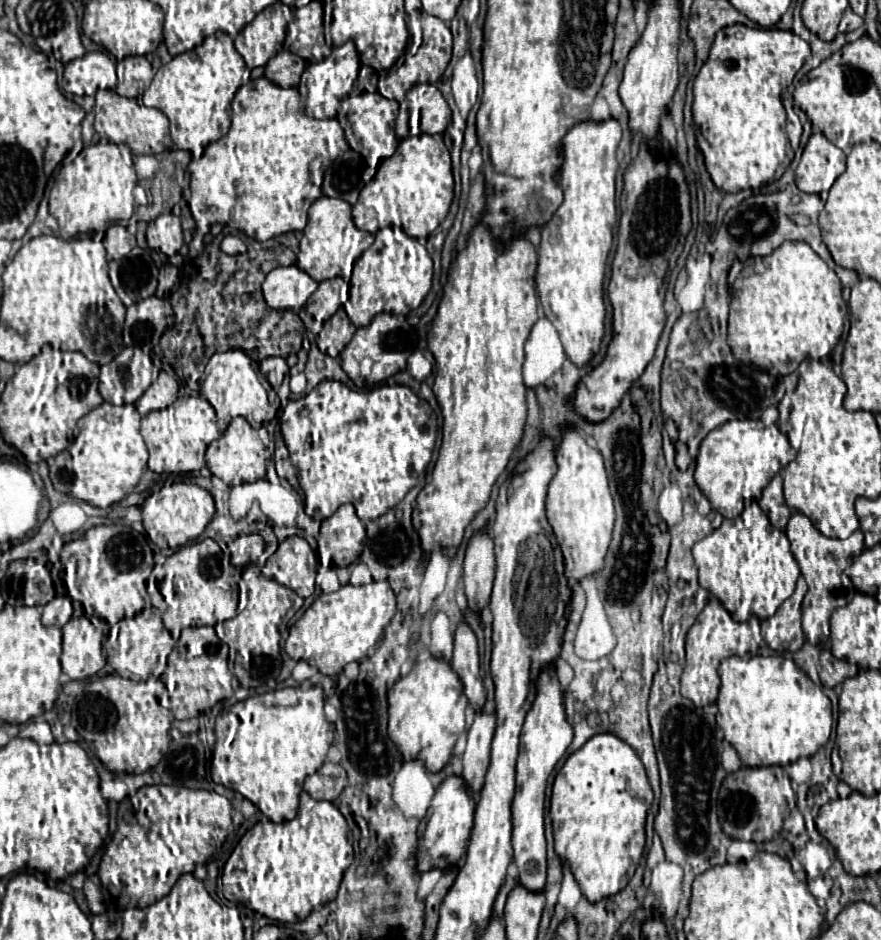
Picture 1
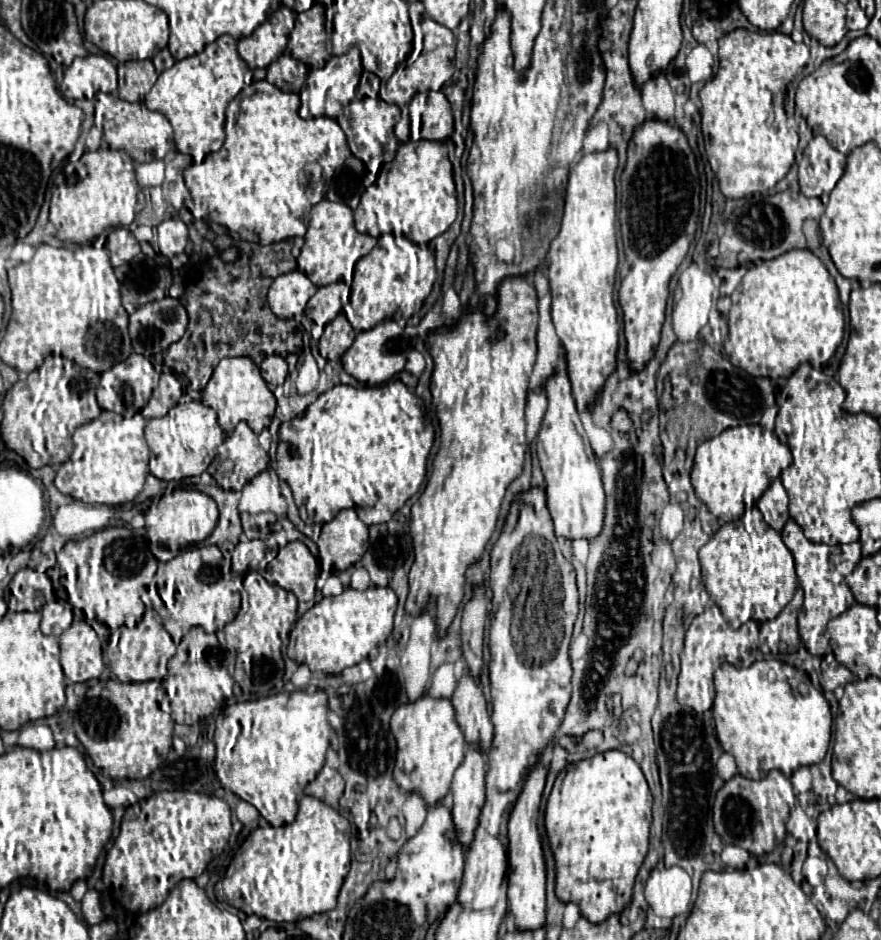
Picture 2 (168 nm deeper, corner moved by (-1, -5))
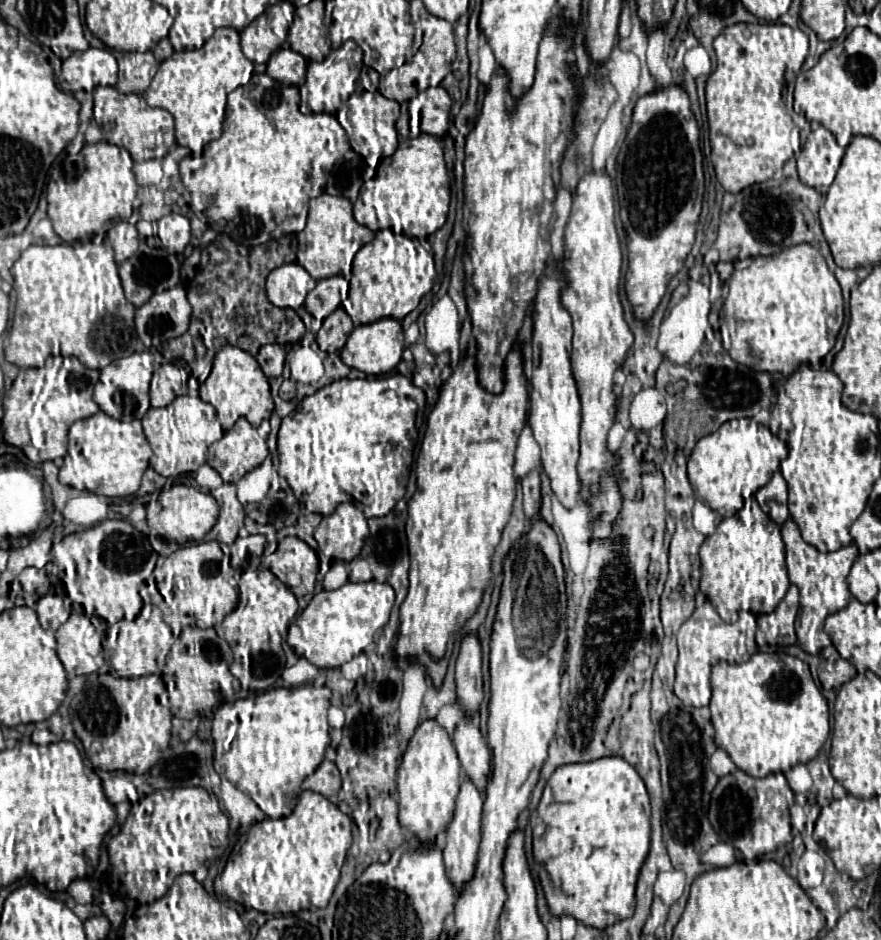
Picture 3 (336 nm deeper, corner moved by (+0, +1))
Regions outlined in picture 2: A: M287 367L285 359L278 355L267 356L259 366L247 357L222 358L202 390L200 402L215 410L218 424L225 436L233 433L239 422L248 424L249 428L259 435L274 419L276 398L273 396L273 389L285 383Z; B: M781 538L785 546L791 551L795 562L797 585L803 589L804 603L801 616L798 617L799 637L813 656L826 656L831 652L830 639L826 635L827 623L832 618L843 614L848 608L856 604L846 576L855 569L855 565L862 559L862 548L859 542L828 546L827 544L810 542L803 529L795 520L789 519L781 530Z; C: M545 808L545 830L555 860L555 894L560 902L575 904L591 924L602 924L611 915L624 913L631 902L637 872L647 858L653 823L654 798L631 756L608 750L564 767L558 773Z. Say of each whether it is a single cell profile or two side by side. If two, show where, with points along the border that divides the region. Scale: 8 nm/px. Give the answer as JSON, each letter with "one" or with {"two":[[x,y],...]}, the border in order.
{"A":{"two":[[259,366],[262,379],[272,390]]},"B":"one","C":"one"}

